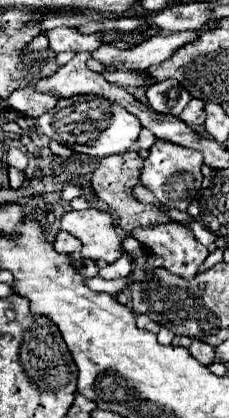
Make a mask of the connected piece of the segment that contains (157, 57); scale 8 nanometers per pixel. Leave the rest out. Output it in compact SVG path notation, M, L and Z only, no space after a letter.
M185 30L185 32L159 34L153 38L147 38L139 46L129 48L129 50L119 50L111 44L101 44L101 48L93 52L93 58L103 62L107 70L143 72L149 66L165 62L177 48L181 48L187 42L193 42L195 38L197 38L197 32Z

